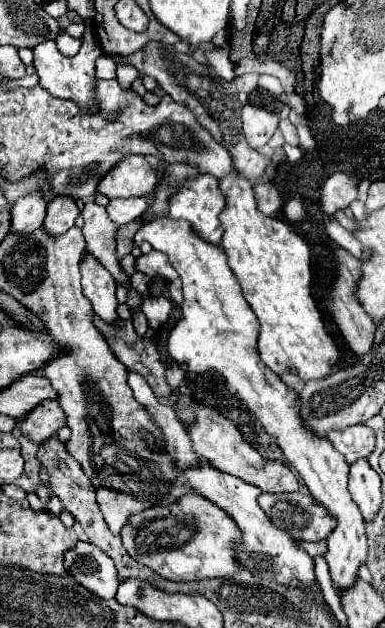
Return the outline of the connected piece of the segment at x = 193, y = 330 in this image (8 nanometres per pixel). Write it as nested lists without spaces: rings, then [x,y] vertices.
[[[170,217],[154,219],[148,225],[142,225],[134,235],[134,243],[140,246],[142,241],[148,241],[156,251],[170,257],[184,287],[182,319],[170,331],[168,353],[176,363],[182,367],[186,365],[186,369],[194,373],[216,369],[224,377],[228,389],[232,389],[243,405],[260,419],[264,429],[276,437],[282,453],[300,473],[312,497],[336,519],[336,527],[326,539],[328,551],[324,555],[330,565],[336,591],[352,585],[358,577],[358,567],[366,561],[368,545],[362,513],[348,491],[350,466],[326,437],[314,437],[310,429],[306,429],[300,419],[298,393],[290,391],[260,359],[256,349],[258,321],[246,303],[232,269],[228,267],[226,255],[220,247],[204,243],[194,229],[186,225],[186,221],[174,221]]]

